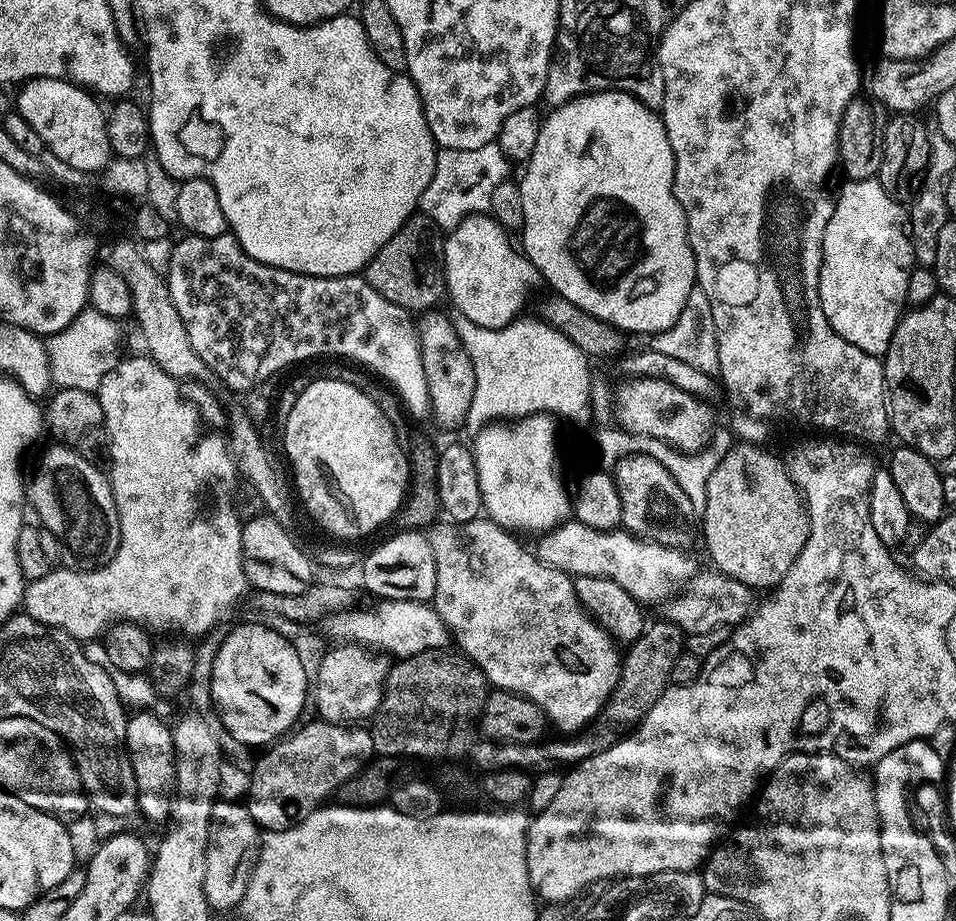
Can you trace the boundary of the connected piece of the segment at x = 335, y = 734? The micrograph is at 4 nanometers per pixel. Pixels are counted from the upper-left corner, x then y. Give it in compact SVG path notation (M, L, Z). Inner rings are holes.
M319 718L310 724L300 724L295 731L273 743L265 752L268 753L257 762L256 769L251 769L246 807L256 825L270 832L292 828L305 820L311 812L327 801L324 800L327 796L329 799L344 782L358 775L374 756L372 733L367 727L331 724Z

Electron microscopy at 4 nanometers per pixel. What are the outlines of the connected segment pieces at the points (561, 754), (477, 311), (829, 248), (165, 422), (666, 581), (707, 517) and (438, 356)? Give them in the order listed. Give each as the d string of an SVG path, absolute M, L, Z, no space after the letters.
M661 618L657 624L649 623L644 633L633 644L627 645L620 662L618 682L595 720L579 732L560 738L564 740L545 739L543 742L523 744L520 752L524 752L524 760L520 760L520 771L537 774L536 772L544 772L547 768L560 768L563 764L575 766L614 746L617 740L646 718L650 706L654 706L654 702L658 702L660 695L668 689L670 670L674 670L674 662L678 662L684 651L686 634L674 621Z
M476 213L474 215L467 216L466 219L461 222L458 227L454 228L445 239L444 243L444 280L445 280L445 291L447 297L456 306L455 311L467 318L468 321L474 322L475 325L482 326L484 329L502 329L506 325L511 324L513 320L517 319L523 312L522 308L525 306L528 298L533 294L536 286L540 286L542 277L540 272L534 266L532 262L525 256L523 251L516 245L512 244L509 236L509 231L501 226L498 221L493 219L491 215L487 213Z
M848 180L841 186L840 192L834 196L834 214L830 214L830 222L826 222L826 230L822 238L822 258L820 259L820 277L818 278L818 294L822 314L830 322L830 326L843 340L858 346L871 356L883 357L890 346L890 338L897 324L902 319L908 295L906 286L910 282L910 274L914 267L912 241L909 233L900 223L906 220L906 208L891 192L875 180Z
M141 354L141 356L132 356L129 358L121 359L118 366L114 366L114 370L110 370L110 374L106 374L106 378L102 378L98 389L98 395L102 402L102 414L104 415L104 423L102 425L105 432L108 433L108 454L107 459L112 460L112 472L110 471L110 483L112 485L112 493L114 494L114 502L116 503L116 509L120 515L120 545L118 550L114 554L114 558L110 562L106 562L103 568L85 568L83 570L75 570L71 572L68 568L60 568L60 566L53 567L51 572L48 572L42 578L37 580L27 581L26 587L22 592L22 612L23 615L34 618L38 622L42 622L46 626L51 628L62 628L66 634L73 636L75 640L81 642L87 642L89 640L95 640L101 635L109 626L116 623L117 620L132 620L135 624L144 625L145 629L153 630L152 628L178 628L185 637L188 636L200 636L203 632L208 632L216 623L220 620L220 615L243 594L244 591L249 591L250 585L248 583L248 576L244 572L244 555L242 554L242 534L240 529L242 527L242 521L239 516L236 515L236 506L234 503L234 493L238 488L238 473L236 470L236 464L232 461L232 454L228 451L228 446L225 437L220 434L208 434L212 436L204 436L200 440L200 428L202 429L202 421L199 415L196 413L196 408L192 403L185 400L183 394L180 393L180 384L170 374L166 374L166 370L159 368L152 359L147 355Z
M574 518L561 524L559 528L543 533L539 540L540 545L535 545L534 551L543 564L554 566L573 578L610 578L610 582L618 582L618 586L622 586L626 594L630 594L644 606L648 606L651 600L663 601L673 589L690 580L698 571L698 565L688 557L687 551L652 544L627 530L594 530Z
M733 446L718 462L714 474L710 474L710 486L706 486L706 506L702 513L702 544L708 547L719 571L733 576L749 586L768 584L775 586L786 578L786 570L794 566L798 554L802 554L804 538L808 535L808 506L798 494L796 483L788 479L787 467L776 456L771 456L764 446Z
M440 310L423 313L418 320L418 339L431 415L436 415L437 422L444 428L456 428L459 424L461 427L468 419L470 402L474 398L474 366L458 330L452 325L452 316L443 316Z

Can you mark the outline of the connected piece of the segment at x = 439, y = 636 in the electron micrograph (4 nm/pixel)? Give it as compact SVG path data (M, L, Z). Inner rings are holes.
M383 600L370 612L356 612L341 615L336 628L341 637L351 637L357 644L379 650L392 658L413 656L435 648L447 649L450 631L431 603L418 600ZM352 632L352 636L350 635Z

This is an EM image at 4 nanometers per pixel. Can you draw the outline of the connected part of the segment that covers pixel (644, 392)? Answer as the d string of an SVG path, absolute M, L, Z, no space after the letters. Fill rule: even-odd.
M637 376L625 381L614 392L614 416L619 427L634 436L653 436L656 440L664 440L683 452L696 452L704 447L714 428L712 412L704 405L707 403L658 378Z

